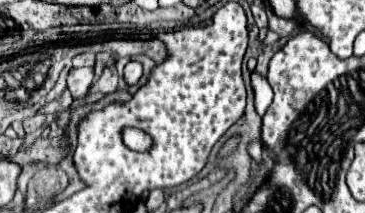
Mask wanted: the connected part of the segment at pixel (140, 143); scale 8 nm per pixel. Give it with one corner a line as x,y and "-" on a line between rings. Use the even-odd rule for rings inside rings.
126,130
124,132
124,142
126,142
126,146
132,146
134,150
146,150
152,144
150,136
142,130

